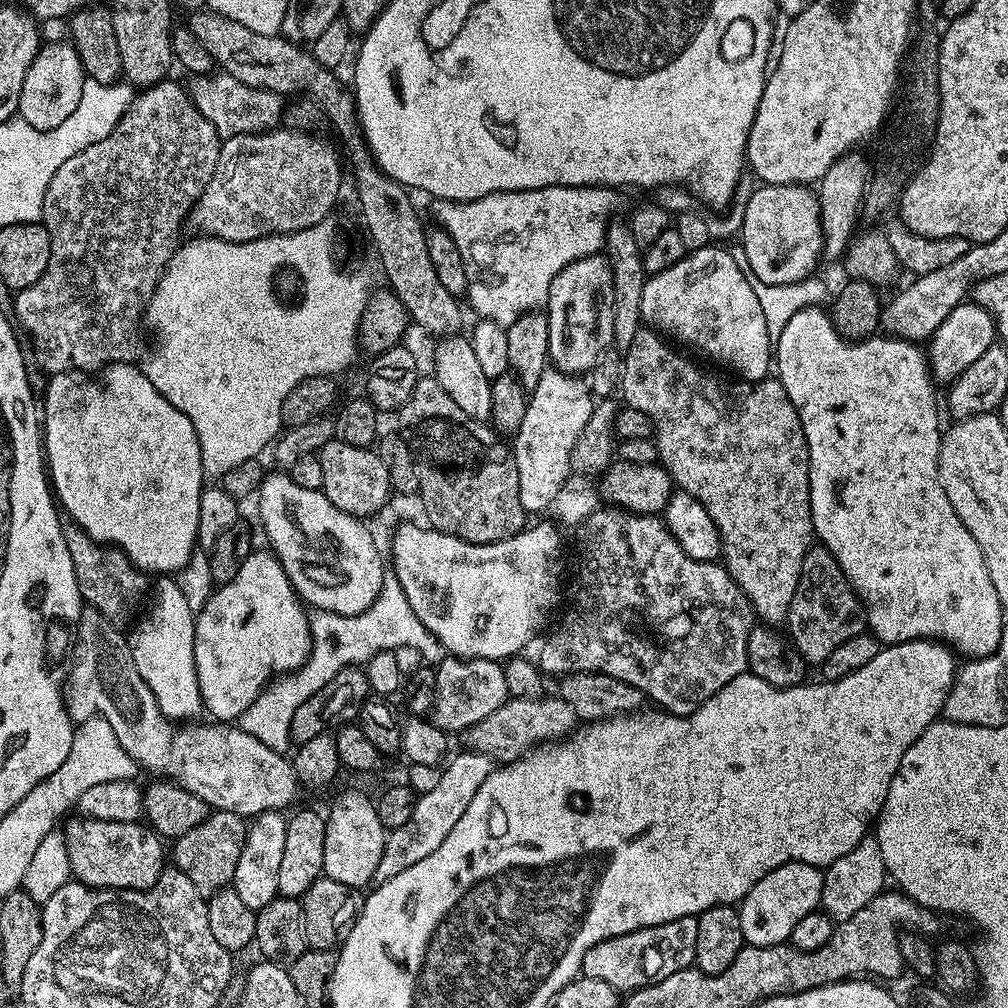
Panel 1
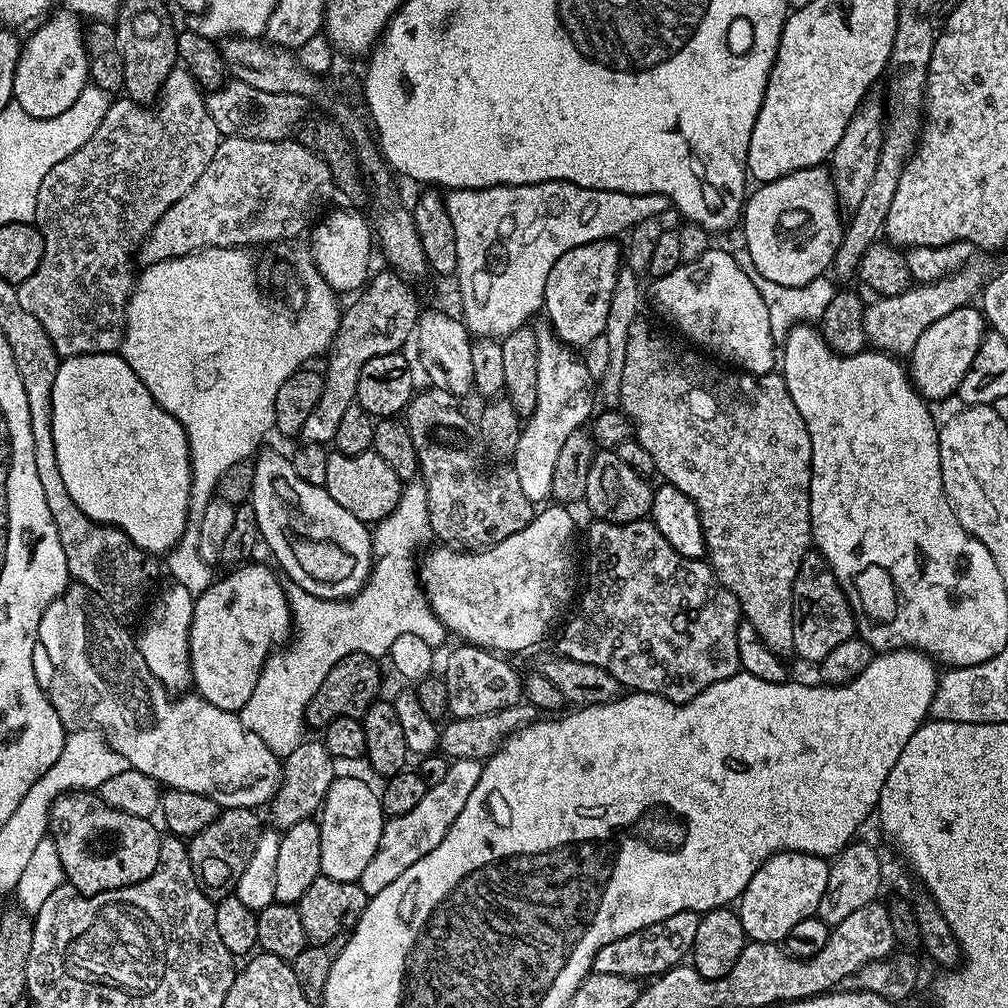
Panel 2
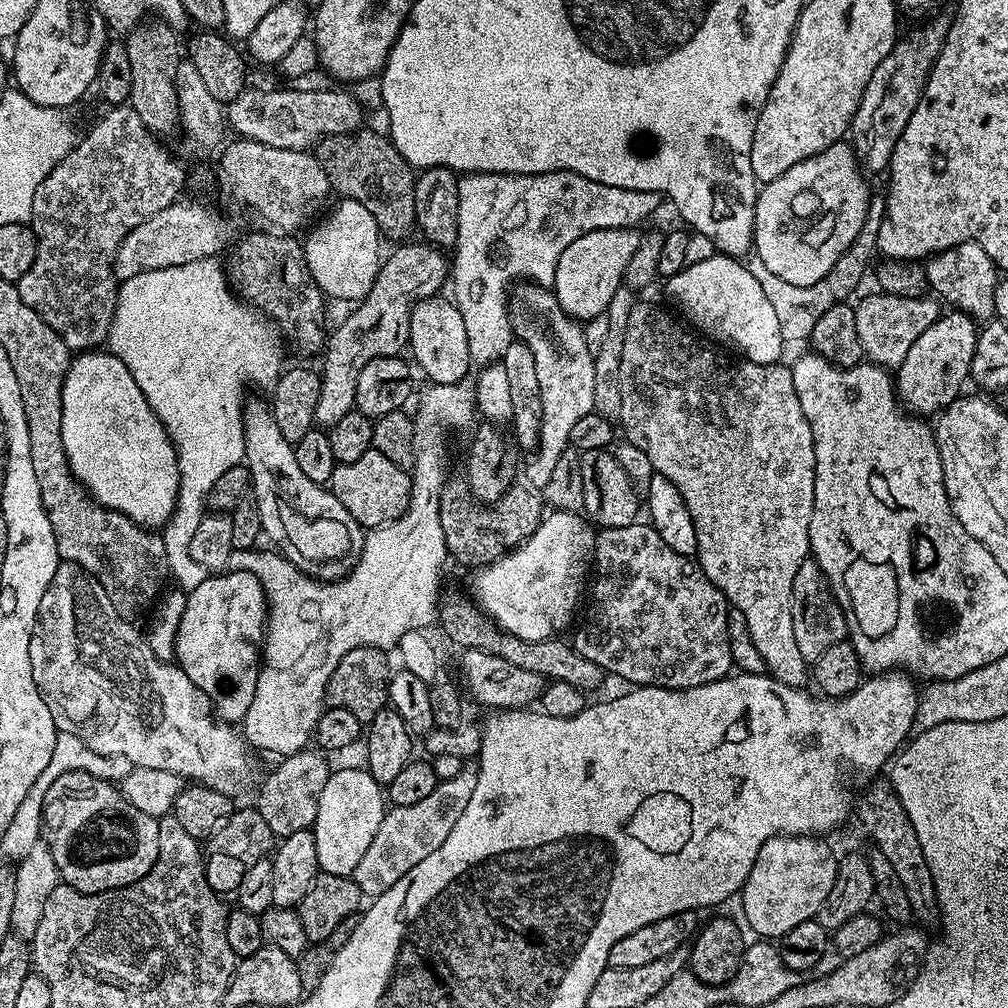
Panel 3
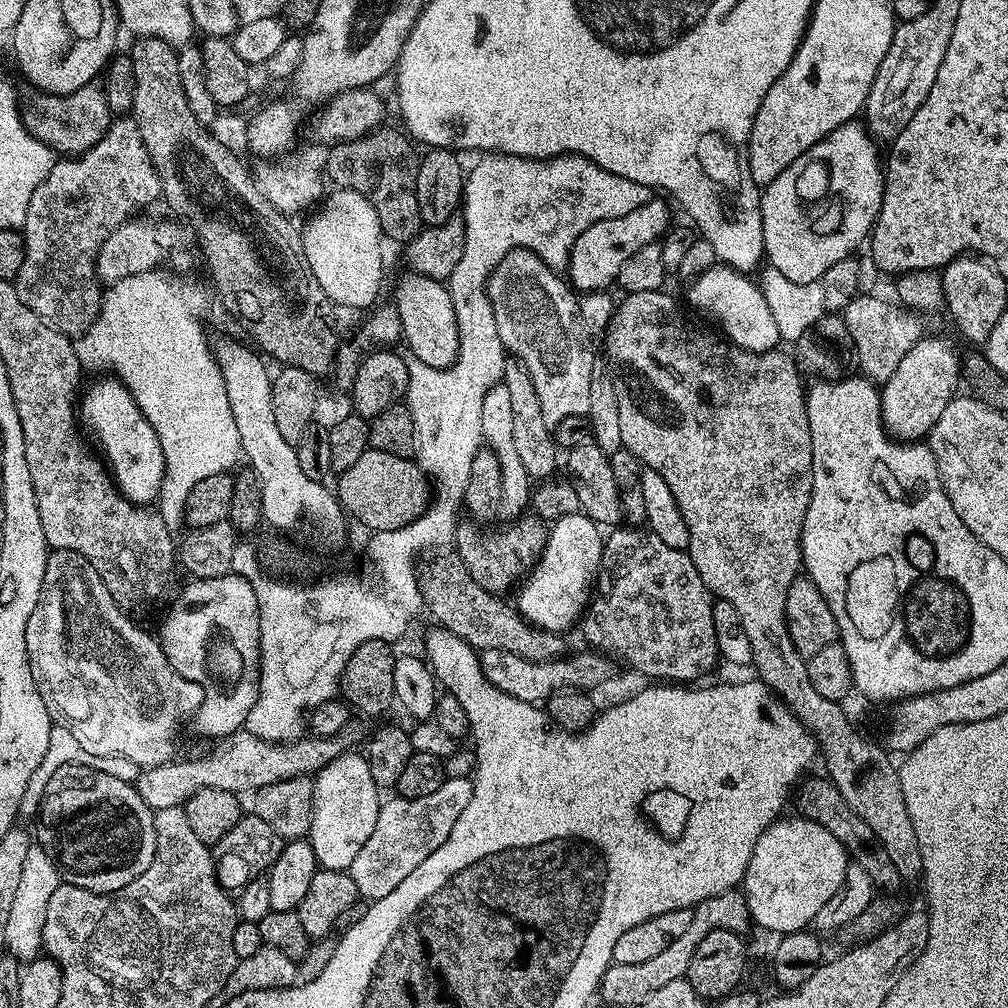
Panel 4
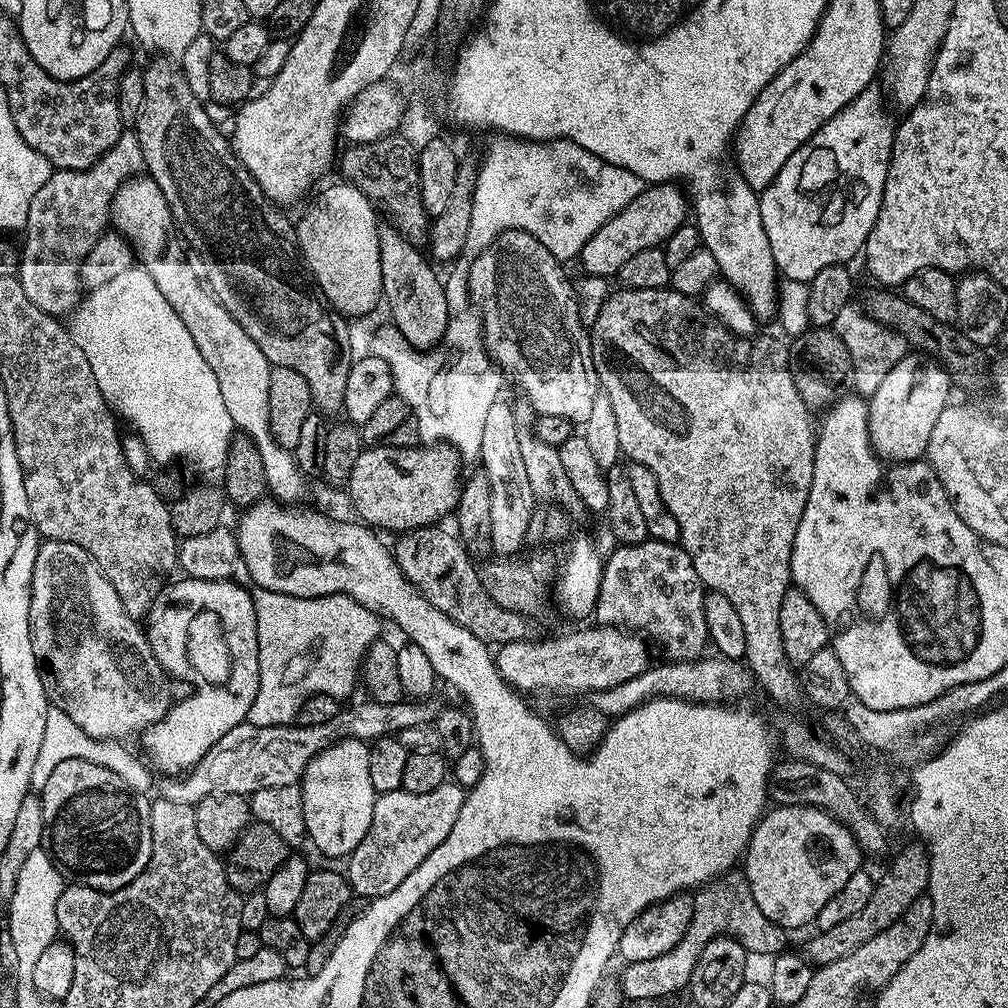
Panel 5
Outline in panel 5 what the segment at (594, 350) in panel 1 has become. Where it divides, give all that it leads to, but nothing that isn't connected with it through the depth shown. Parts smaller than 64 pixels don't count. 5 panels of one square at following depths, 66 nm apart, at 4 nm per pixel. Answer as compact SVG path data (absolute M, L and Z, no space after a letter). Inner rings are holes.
M675 183L653 184L645 187L644 192L638 194L638 198L634 198L634 202L630 202L630 206L626 206L618 214L614 214L614 218L607 220L606 223L588 239L586 246L580 251L578 264L581 264L581 266L585 268L583 271L587 273L587 275L607 278L615 277L616 271L622 266L622 262L634 258L634 254L638 254L638 250L658 248L665 244L674 234L674 230L678 230L685 224L687 216L684 215L686 215L687 212L689 215L689 197L685 195Z

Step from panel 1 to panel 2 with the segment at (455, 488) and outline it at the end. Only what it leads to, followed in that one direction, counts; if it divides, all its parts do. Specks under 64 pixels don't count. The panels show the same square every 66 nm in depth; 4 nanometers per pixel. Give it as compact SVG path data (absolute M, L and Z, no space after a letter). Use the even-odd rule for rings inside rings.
M429 387L428 392L417 391L406 409L406 423L414 442L416 457L420 463L419 475L428 485L428 513L432 536L449 545L479 550L489 542L505 540L510 534L518 534L532 521L534 506L518 482L518 474L510 466L496 466L492 473L484 469L486 449L475 423L468 421L464 412L455 408L453 397L440 388Z

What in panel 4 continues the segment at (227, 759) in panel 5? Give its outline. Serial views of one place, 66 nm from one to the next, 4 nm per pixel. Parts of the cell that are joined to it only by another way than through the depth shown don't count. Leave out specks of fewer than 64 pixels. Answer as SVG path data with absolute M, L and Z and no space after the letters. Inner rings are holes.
M350 722L333 736L305 734L300 739L292 741L291 744L266 742L254 734L241 730L223 737L217 743L220 745L209 756L204 756L201 760L178 758L171 764L143 769L134 787L142 798L142 802L146 802L146 806L153 810L179 808L203 788L230 790L237 794L245 794L244 792L252 794L259 788L270 786L271 783L319 772L331 760L341 759L345 755L343 752L350 751L355 746L356 740L362 739L363 741L365 736L366 732L364 734L356 722Z

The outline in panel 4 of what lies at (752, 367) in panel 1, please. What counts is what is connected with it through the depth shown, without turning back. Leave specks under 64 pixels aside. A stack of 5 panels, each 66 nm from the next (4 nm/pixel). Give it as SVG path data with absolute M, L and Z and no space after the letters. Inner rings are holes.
M720 262L715 268L698 274L687 288L689 302L702 315L709 316L721 328L719 331L737 348L751 352L771 352L781 343L778 325L774 323L774 318L770 318L770 306L766 306L766 298L759 283L751 275Z

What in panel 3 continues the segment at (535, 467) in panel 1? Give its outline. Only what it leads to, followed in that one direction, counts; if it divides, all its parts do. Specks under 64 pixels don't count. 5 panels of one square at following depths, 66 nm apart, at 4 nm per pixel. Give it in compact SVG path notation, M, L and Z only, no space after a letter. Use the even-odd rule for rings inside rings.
M535 282L525 285L525 288L511 293L508 317L513 337L519 343L530 346L530 354L534 354L542 394L540 446L534 453L534 459L544 464L545 469L550 469L554 462L558 462L564 449L569 447L568 439L574 422L578 422L582 414L593 411L595 358L587 349L583 327L564 313L555 292Z

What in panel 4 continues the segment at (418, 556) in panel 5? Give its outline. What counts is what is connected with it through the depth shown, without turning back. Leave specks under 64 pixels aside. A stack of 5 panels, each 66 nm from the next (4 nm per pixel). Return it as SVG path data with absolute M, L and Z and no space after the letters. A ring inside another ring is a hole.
M455 555L440 556L428 564L428 569L419 573L420 593L424 595L426 612L436 619L441 628L450 630L462 642L480 652L486 650L502 650L510 654L518 654L518 658L526 658L533 662L554 660L565 655L563 635L547 632L541 628L529 626L517 614L517 611L503 604L499 595L487 592L466 570L466 566Z

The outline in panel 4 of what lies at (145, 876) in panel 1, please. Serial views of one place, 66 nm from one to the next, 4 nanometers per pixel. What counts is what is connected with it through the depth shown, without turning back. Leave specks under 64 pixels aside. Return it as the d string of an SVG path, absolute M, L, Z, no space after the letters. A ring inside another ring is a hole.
M68 764L55 769L41 798L38 821L40 829L34 832L38 844L50 856L57 868L59 879L91 892L113 892L130 886L138 874L150 866L154 858L156 835L154 834L154 812L142 802L131 783L106 774L89 765Z

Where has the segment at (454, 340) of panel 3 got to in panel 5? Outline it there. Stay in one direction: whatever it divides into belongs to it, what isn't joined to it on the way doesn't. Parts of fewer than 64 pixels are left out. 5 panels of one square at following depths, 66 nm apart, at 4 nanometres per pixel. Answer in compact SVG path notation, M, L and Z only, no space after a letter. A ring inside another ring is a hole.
M384 226L380 230L380 257L382 258L382 282L384 283L383 299L388 300L388 308L392 311L391 323L406 338L410 346L421 350L431 350L441 343L444 335L448 333L448 303L444 293L441 277L436 277L436 272L431 268L429 257L424 256L419 247L408 240L395 227Z

